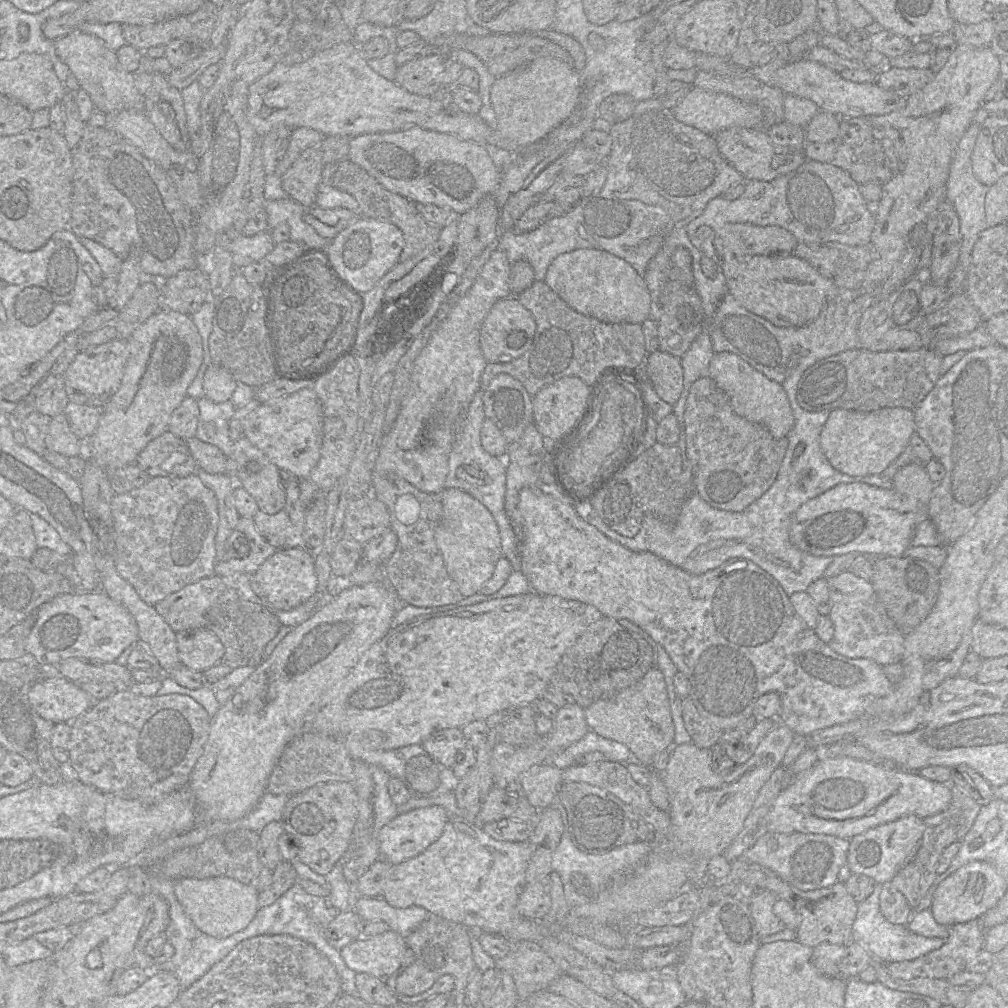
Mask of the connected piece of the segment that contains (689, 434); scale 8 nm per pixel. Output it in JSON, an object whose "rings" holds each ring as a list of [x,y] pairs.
{"rings":[[[710,376],[692,384],[684,419],[693,492],[717,509],[738,512],[770,488],[786,453],[787,437],[775,438],[762,425],[737,414],[728,395]]]}

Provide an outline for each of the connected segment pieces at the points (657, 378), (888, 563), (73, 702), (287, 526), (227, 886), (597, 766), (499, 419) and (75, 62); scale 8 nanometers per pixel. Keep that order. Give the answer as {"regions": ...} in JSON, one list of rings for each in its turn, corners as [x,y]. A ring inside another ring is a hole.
{"regions":[[[[657,350],[647,354],[646,372],[658,396],[673,406],[684,389],[684,370],[681,359]]],[[[878,556],[873,559],[872,586],[887,615],[900,632],[907,636],[930,614],[939,593],[939,569],[908,556]]],[[[61,675],[46,676],[34,683],[28,698],[40,717],[53,723],[66,722],[70,726],[95,703],[77,683]]],[[[285,470],[279,471],[279,479],[285,493],[284,506],[275,514],[258,508],[252,520],[259,533],[276,549],[308,549],[303,537],[305,507],[299,499],[301,479]]],[[[226,876],[179,878],[175,880],[174,892],[185,914],[203,933],[216,938],[225,938],[243,928],[255,916],[259,891],[250,885]]],[[[601,761],[587,765],[574,764],[563,771],[563,782],[585,782],[600,787],[628,804],[632,810],[640,815],[656,834],[669,835],[670,817],[668,812],[660,810],[650,798],[646,787],[635,782],[627,768],[627,763],[615,761]]],[[[500,373],[482,392],[485,418],[500,429],[508,444],[533,423],[532,397],[512,376]]],[[[78,29],[54,42],[55,52],[59,59],[69,68],[91,98],[94,111],[103,114],[127,109],[143,111],[143,95],[134,84],[134,74],[128,73],[119,63],[115,51],[108,49],[103,40]]]]}

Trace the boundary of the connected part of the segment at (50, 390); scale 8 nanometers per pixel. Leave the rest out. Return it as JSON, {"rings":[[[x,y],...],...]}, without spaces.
{"rings":[[[63,375],[47,376],[37,386],[35,410],[39,413],[52,418],[63,413],[68,402]]]}

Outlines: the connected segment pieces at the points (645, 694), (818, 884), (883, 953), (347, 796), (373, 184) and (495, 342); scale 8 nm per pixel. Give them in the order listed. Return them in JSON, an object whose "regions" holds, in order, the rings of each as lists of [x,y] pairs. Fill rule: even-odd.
{"regions":[[[[658,667],[651,669],[639,682],[628,687],[608,700],[597,701],[584,709],[589,729],[598,735],[626,745],[632,752],[633,760],[652,768],[656,754],[666,750],[674,741],[674,724],[667,695],[664,676]]],[[[768,831],[740,857],[769,868],[794,887],[808,891],[827,888],[838,882],[846,883],[852,874],[847,863],[849,845],[850,840],[832,835]]],[[[877,884],[872,894],[858,903],[858,910],[852,926],[852,941],[863,945],[873,958],[883,963],[911,961],[939,949],[945,943],[942,938],[928,938],[913,933],[906,925],[889,922],[880,910],[882,885]]],[[[329,781],[288,796],[280,822],[298,840],[297,857],[311,869],[327,875],[348,850],[358,812],[358,796],[352,783]]],[[[348,158],[326,164],[322,170],[322,181],[351,194],[359,204],[360,215],[391,222],[402,231],[404,247],[400,253],[399,262],[404,262],[418,255],[432,245],[440,235],[442,227],[426,221],[417,210],[414,202],[387,190],[365,169]]],[[[509,296],[498,300],[489,310],[480,329],[480,347],[487,363],[511,361],[523,355],[530,347],[536,331],[532,313],[518,300]]]]}

